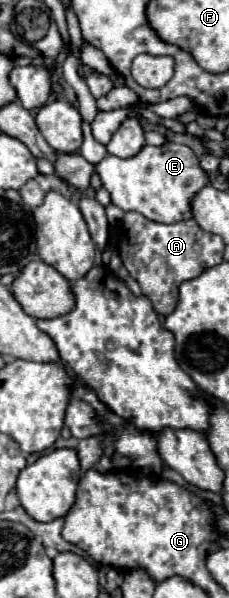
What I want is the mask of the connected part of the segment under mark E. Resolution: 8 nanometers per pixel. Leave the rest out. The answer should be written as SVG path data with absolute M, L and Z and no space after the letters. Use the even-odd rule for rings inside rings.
M166 142L164 146L144 146L136 156L132 158L116 158L116 156L106 156L98 166L96 166L102 186L110 192L112 204L116 204L122 210L134 210L146 216L148 220L162 222L162 224L172 224L172 222L182 222L192 218L192 198L210 184L210 174L200 168L200 158L194 154L192 148L176 142Z

